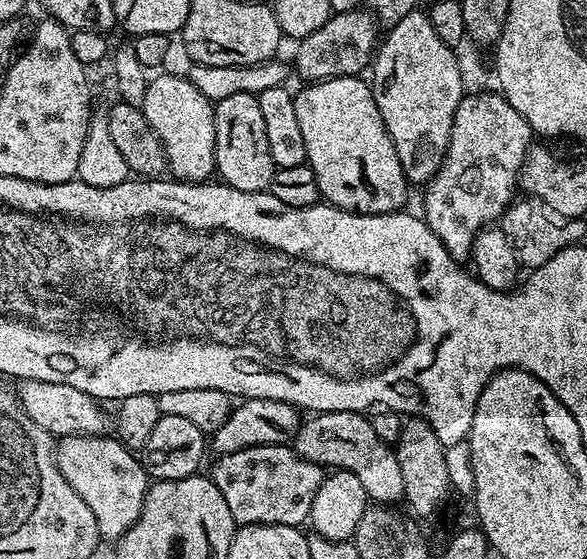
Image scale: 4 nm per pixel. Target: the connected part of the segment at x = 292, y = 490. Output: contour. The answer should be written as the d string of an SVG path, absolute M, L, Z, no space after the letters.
M256 444L226 456L217 456L214 461L211 479L219 494L223 494L223 502L227 502L234 525L278 524L296 528L308 521L311 502L315 502L315 494L323 479L322 465L303 459L289 444Z

